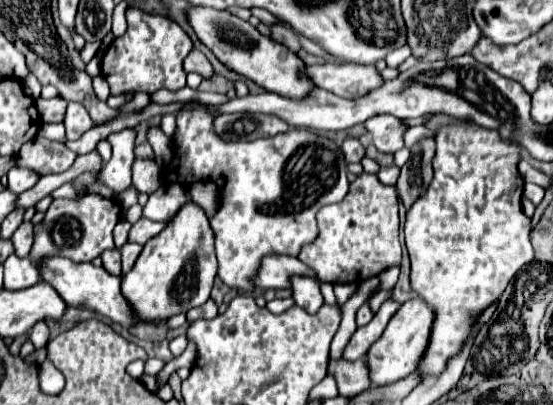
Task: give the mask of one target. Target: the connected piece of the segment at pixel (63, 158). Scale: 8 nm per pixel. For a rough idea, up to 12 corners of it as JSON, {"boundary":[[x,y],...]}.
{"boundary":[[37,137],[17,155],[17,165],[39,175],[63,173],[77,159],[65,143]]}

